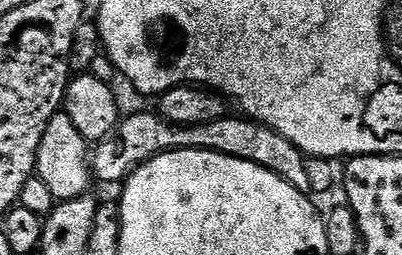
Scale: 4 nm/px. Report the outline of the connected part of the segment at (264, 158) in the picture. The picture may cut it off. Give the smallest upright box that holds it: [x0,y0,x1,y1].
[92,112,312,195]

